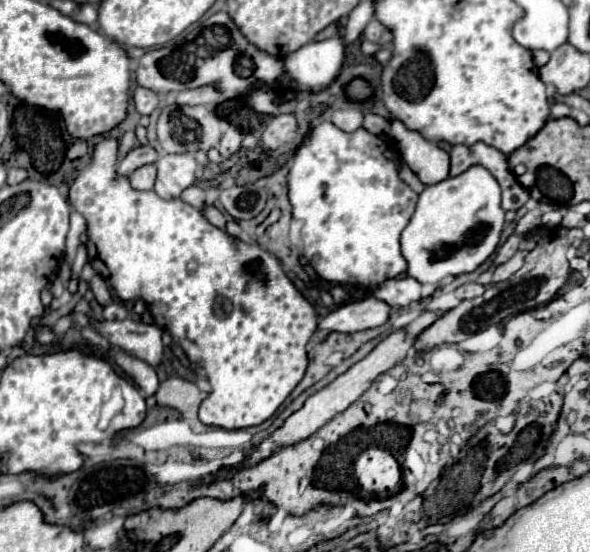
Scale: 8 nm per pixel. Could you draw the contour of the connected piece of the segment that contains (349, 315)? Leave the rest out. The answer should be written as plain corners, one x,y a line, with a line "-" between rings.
368,297
362,301
344,303
336,311
332,311
324,319
320,319
318,327
326,329
326,333
330,333
330,331
356,333
356,331
384,325
392,313
394,313
394,309
388,303
384,303
376,297

